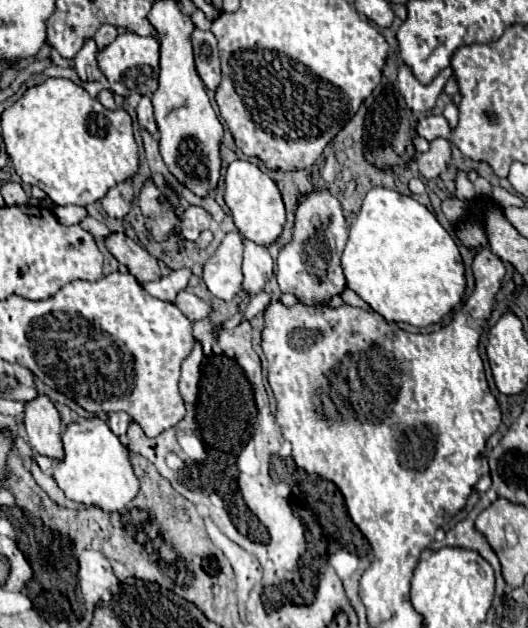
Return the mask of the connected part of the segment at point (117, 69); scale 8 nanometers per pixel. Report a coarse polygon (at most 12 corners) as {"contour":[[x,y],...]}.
{"contour":[[119,34],[97,52],[109,90],[151,96],[159,42]]}

